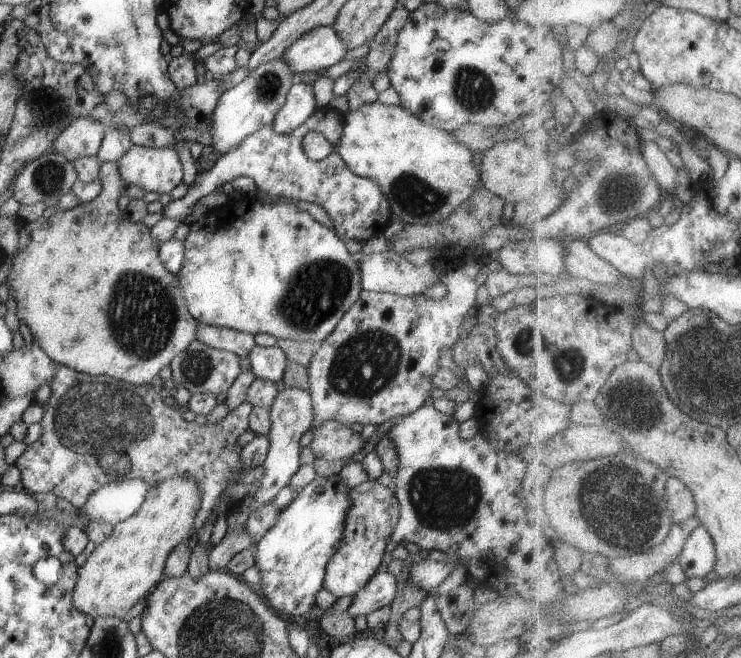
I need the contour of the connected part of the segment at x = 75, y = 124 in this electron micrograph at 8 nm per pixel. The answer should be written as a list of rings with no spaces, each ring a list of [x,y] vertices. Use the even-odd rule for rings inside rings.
[[[78,117],[62,129],[48,151],[56,151],[70,162],[77,158],[96,156],[105,135],[105,128],[105,124],[95,118]]]

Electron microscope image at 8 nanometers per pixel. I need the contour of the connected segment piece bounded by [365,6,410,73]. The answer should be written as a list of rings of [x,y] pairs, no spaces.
[[[397,6],[376,36],[367,44],[369,50],[365,61],[374,72],[385,72],[387,69],[396,46],[397,34],[402,30],[409,16],[409,10],[403,6]]]

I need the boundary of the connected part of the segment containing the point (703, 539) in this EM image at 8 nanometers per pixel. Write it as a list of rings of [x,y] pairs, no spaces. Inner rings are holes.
[[[700,525],[687,542],[679,563],[688,578],[699,576],[709,581],[709,576],[716,574],[718,559],[717,544],[712,533]]]

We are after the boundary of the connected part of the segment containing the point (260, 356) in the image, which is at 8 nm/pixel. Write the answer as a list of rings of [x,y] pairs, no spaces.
[[[256,345],[249,353],[250,371],[256,379],[266,379],[274,384],[283,380],[283,374],[289,361],[279,347],[261,347]]]

